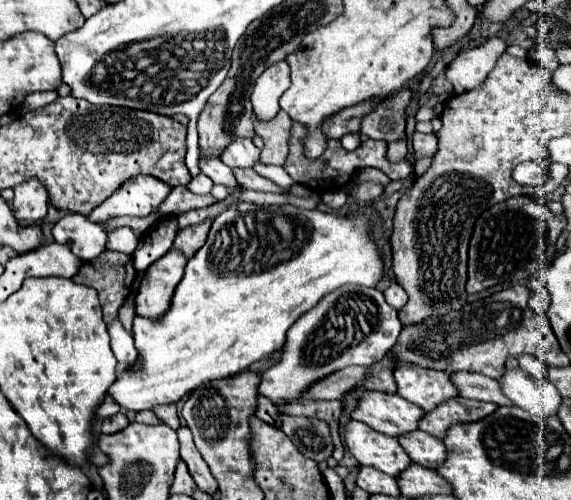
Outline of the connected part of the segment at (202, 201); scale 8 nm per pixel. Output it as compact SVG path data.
M173 187L171 195L159 205L157 213L175 217L197 207L209 207L213 201L215 201L213 195L195 195L187 187Z

